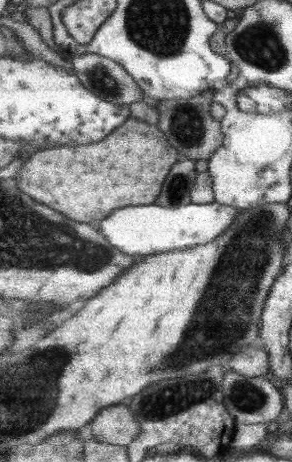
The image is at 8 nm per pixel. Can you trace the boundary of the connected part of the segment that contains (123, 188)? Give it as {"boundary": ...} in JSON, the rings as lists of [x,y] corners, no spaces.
{"boundary":[[[127,118],[101,142],[35,152],[21,166],[17,174],[17,186],[24,194],[51,206],[63,216],[92,224],[95,223],[93,220],[107,219],[117,208],[153,204],[171,165],[180,158],[160,128]]]}

